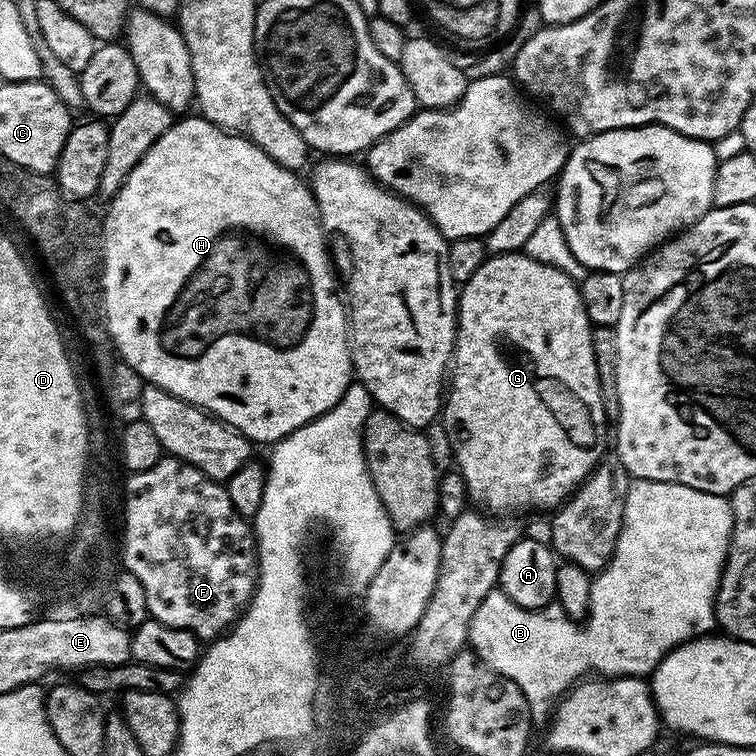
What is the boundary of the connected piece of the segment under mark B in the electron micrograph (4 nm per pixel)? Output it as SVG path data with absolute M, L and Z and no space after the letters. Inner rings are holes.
M632 480L628 486L628 497L624 507L624 524L620 528L620 537L616 543L612 561L604 567L603 572L593 579L588 615L583 623L571 620L566 614L566 610L555 602L544 608L523 608L515 604L505 592L493 590L490 594L486 594L486 598L482 598L482 606L478 606L478 610L474 610L474 618L470 622L470 630L468 631L468 644L471 651L475 652L477 658L492 672L505 676L508 680L513 680L520 687L520 692L526 694L526 702L533 717L537 721L545 721L549 717L552 703L559 701L560 697L581 678L592 673L599 674L604 678L614 676L647 677L655 672L667 652L673 652L679 644L685 644L687 640L709 635L717 627L716 591L720 588L720 575L724 569L724 559L728 556L728 540L731 537L732 505L725 497L706 494L702 490L694 490L690 486L682 486L681 484Z

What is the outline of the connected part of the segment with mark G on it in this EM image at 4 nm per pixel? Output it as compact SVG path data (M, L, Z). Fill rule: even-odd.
M523 251L507 252L505 256L489 255L472 277L458 292L458 315L456 318L456 342L450 361L450 387L442 404L442 420L448 423L448 440L452 443L455 467L468 484L468 495L473 501L485 500L492 508L504 514L528 512L531 508L555 510L575 492L584 479L605 459L604 435L610 432L610 417L606 411L606 393L600 389L600 375L592 345L594 325L588 321L586 306L580 297L577 281L562 270L531 260Z

